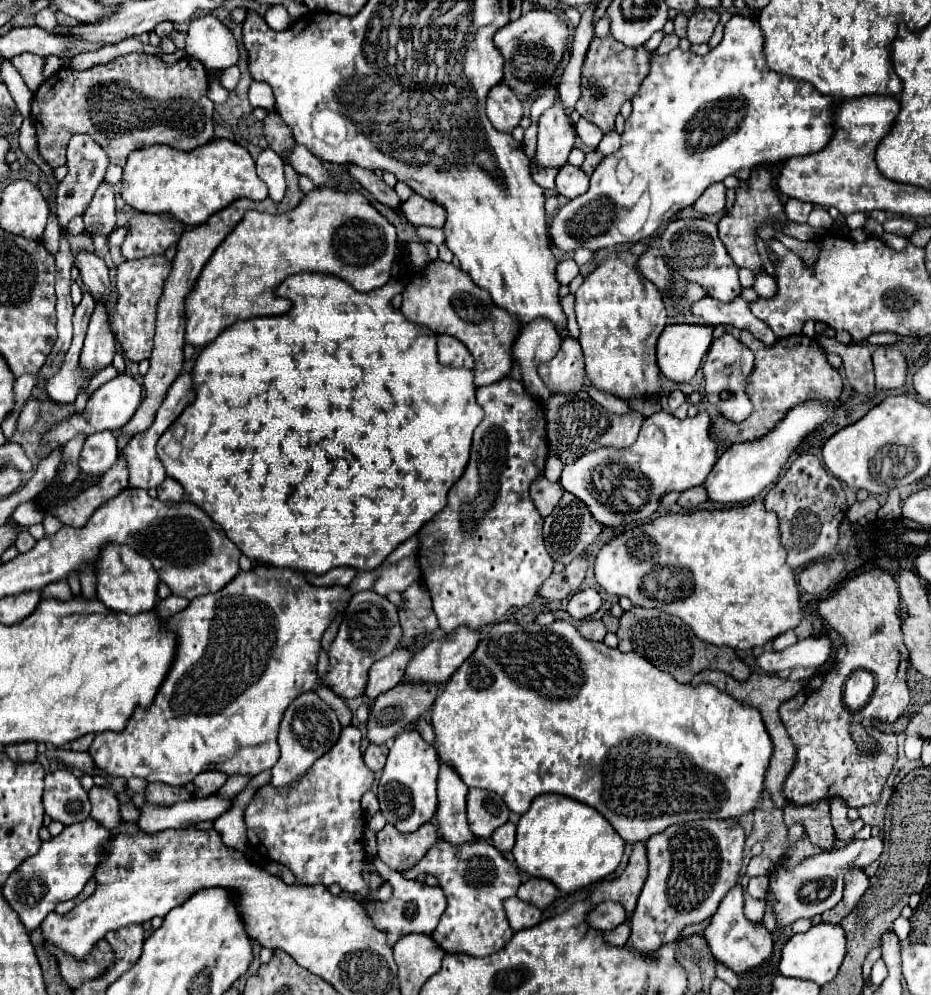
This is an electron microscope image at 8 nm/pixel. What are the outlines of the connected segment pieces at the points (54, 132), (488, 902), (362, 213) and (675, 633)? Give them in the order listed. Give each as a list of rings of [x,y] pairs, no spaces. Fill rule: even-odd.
[[[130,53],[116,57],[110,63],[94,65],[86,71],[60,69],[40,85],[32,101],[32,121],[38,133],[38,149],[52,167],[66,165],[66,147],[70,137],[76,133],[90,135],[106,151],[108,159],[120,167],[124,167],[126,157],[134,149],[150,147],[156,143],[170,145],[180,151],[192,151],[214,139],[214,103],[206,97],[206,93],[206,69],[196,57],[190,55],[180,57],[176,63],[164,63],[156,55]]]
[[[440,839],[432,851],[416,865],[402,871],[404,879],[416,879],[418,875],[434,875],[446,893],[448,909],[444,911],[432,939],[446,953],[464,953],[472,957],[486,957],[500,951],[512,937],[512,927],[508,925],[504,901],[514,897],[522,879],[514,863],[506,861],[500,851],[496,851],[486,841],[476,841],[476,847],[460,851],[460,847]]]
[[[322,187],[310,191],[298,207],[282,215],[248,211],[236,229],[220,243],[206,267],[202,269],[190,297],[186,299],[186,343],[198,347],[212,343],[226,327],[236,321],[264,317],[264,315],[284,315],[292,303],[290,299],[278,297],[276,287],[290,275],[302,271],[332,273],[348,281],[358,291],[372,291],[382,287],[390,279],[390,267],[398,253],[396,229],[382,217],[370,201],[358,191],[338,191],[334,187]]]
[[[634,605],[630,611],[624,611],[624,615],[620,617],[620,627],[616,635],[620,639],[620,645],[618,645],[620,651],[624,653],[634,651],[642,655],[652,665],[660,667],[662,671],[672,673],[680,683],[690,683],[692,677],[700,673],[702,669],[720,669],[732,675],[734,679],[746,679],[752,673],[752,669],[736,657],[734,649],[716,647],[698,639],[694,631],[682,619],[668,615],[660,609],[644,609],[644,607]]]

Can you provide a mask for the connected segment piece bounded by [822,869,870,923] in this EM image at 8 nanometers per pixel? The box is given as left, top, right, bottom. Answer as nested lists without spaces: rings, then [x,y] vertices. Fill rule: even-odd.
[[[860,869],[848,871],[842,901],[840,901],[834,909],[822,913],[822,921],[826,921],[826,923],[838,923],[838,921],[842,921],[842,919],[858,905],[860,897],[864,895],[864,891],[866,891],[866,887],[868,887],[868,881],[870,881],[870,879],[866,877],[864,871],[860,871]]]

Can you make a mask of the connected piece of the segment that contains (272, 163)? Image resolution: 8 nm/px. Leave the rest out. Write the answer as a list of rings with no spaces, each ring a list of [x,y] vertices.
[[[264,149],[260,157],[256,159],[258,167],[258,177],[268,185],[270,189],[270,199],[280,203],[286,191],[286,179],[284,179],[284,161],[280,155],[272,149]]]

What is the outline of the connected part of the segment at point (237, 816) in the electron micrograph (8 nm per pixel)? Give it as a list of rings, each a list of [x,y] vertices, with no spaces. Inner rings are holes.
[[[270,771],[252,777],[250,783],[236,795],[236,801],[234,801],[232,809],[226,811],[222,817],[218,817],[214,821],[214,829],[220,833],[220,837],[224,839],[224,843],[228,843],[228,847],[236,847],[240,851],[246,851],[248,837],[246,837],[246,827],[244,827],[242,811],[248,805],[250,797],[256,793],[256,789],[264,787],[266,783],[270,783],[270,777],[272,777]]]

